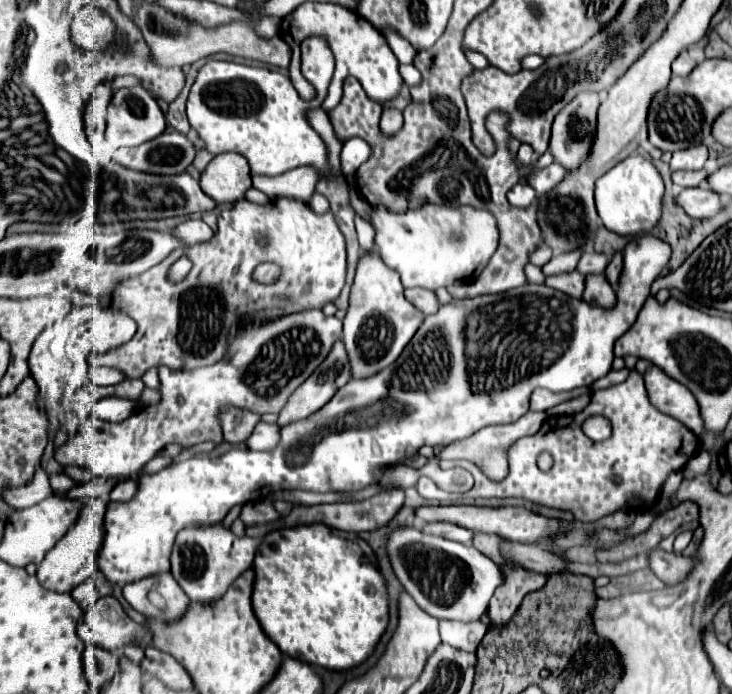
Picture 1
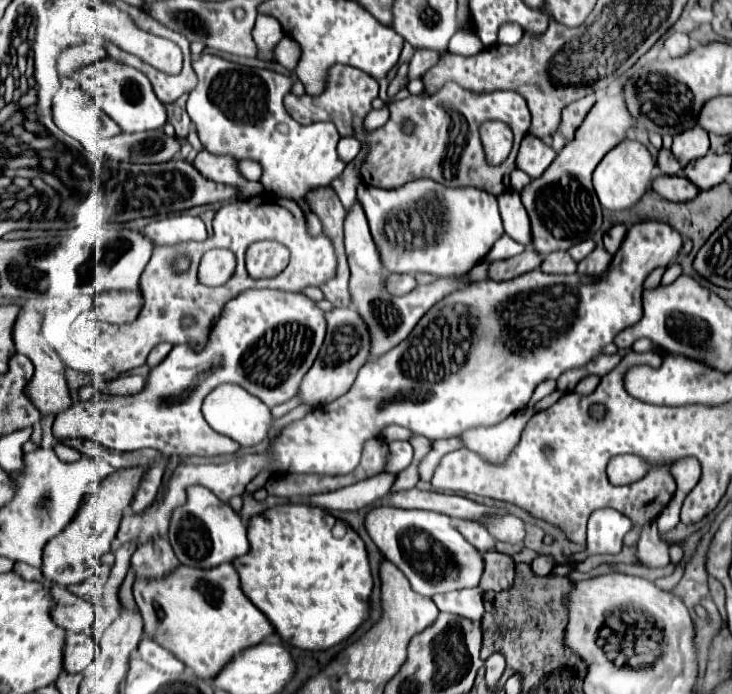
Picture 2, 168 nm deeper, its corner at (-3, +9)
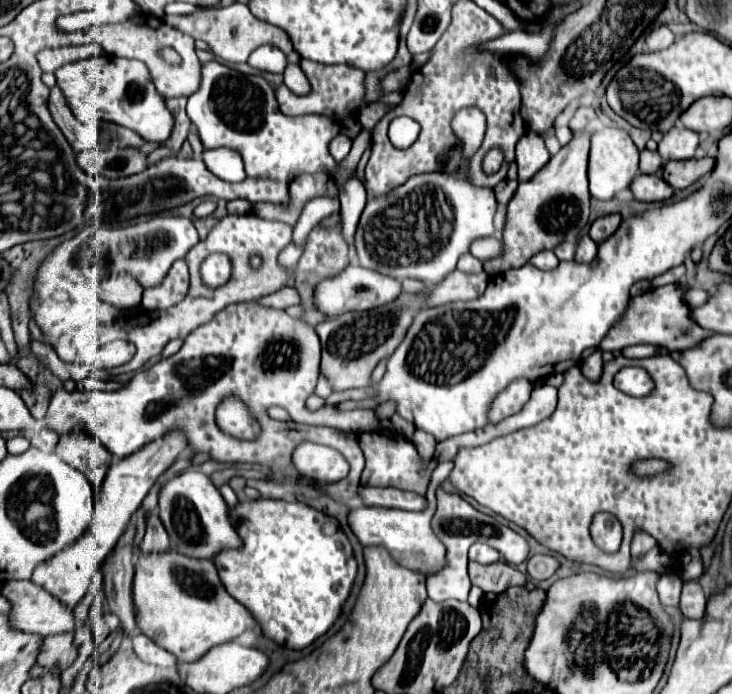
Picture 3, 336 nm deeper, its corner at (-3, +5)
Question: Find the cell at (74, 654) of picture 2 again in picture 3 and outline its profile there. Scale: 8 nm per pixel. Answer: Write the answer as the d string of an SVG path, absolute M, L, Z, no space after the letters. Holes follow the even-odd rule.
M59 633L59 635L49 635L41 643L41 651L37 655L37 665L49 667L57 665L61 669L67 669L77 657L77 649L73 649L73 633Z

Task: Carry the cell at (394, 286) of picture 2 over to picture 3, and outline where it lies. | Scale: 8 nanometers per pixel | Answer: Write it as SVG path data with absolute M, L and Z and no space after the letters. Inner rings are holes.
M349 265L339 275L333 275L317 283L313 291L313 301L315 301L315 309L323 313L325 319L335 319L337 315L343 315L345 311L365 311L365 309L381 307L393 301L399 293L401 293L401 283L397 279L359 267L359 265Z

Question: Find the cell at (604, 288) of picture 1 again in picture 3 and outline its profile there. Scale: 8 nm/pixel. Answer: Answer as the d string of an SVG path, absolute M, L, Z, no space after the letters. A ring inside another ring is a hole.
M585 235L585 239L581 239L577 243L577 255L575 261L577 263L591 263L597 255L597 243L593 243L593 239L589 235Z

